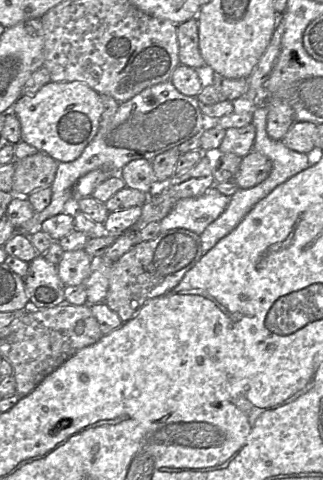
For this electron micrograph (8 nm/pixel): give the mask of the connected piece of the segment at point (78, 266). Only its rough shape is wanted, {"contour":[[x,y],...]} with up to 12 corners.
{"contour":[[64,251],[57,271],[66,286],[83,285],[95,260]]}

